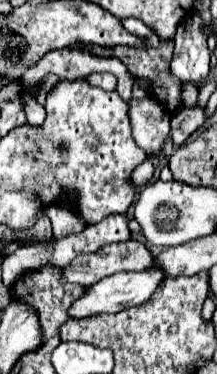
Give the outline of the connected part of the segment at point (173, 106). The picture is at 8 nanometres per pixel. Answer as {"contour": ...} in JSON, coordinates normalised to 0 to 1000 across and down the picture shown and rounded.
{"contour":[[[691,115],[654,131],[608,126],[525,126],[525,131],[470,131],[433,126],[406,131],[433,147],[479,152],[544,152],[618,206],[664,206],[691,217],[700,259],[719,259],[783,302],[802,302],[829,281],[829,227],[839,217],[802,211],[783,201],[783,158],[793,158],[802,120],[728,120],[710,131]]]}

